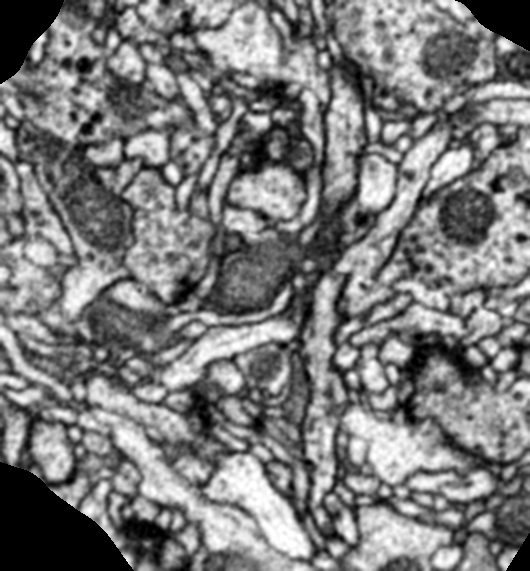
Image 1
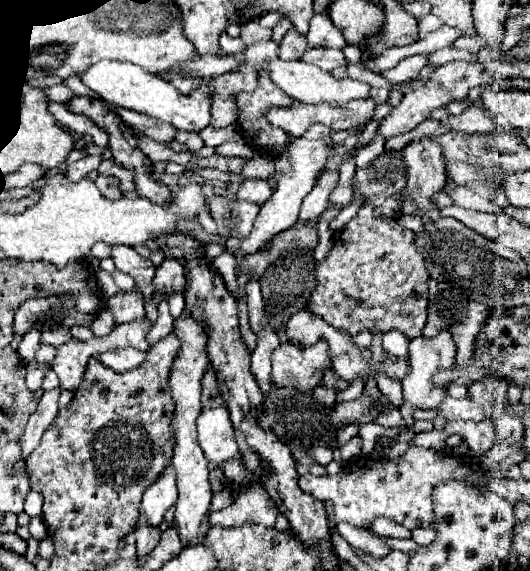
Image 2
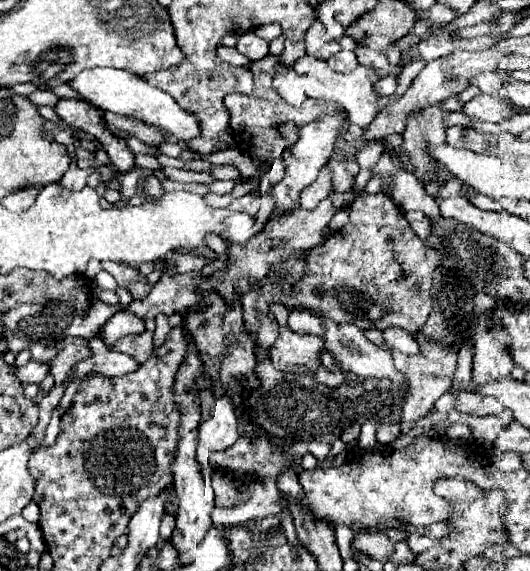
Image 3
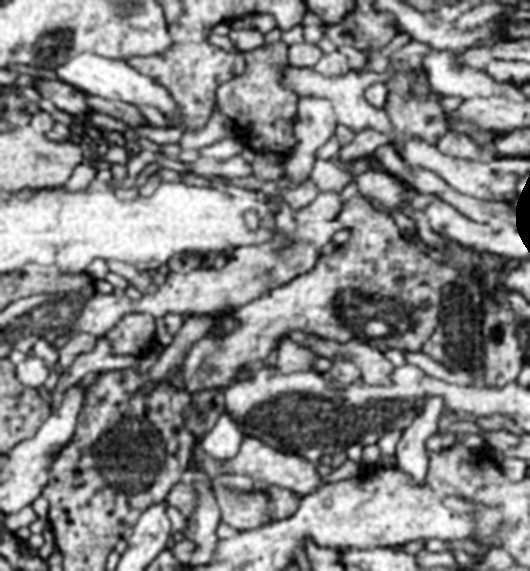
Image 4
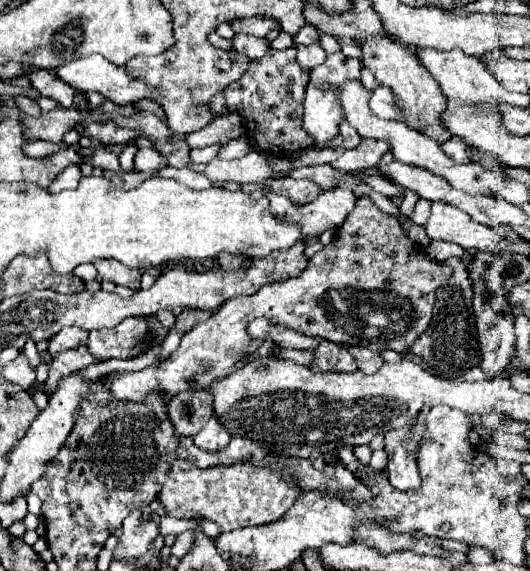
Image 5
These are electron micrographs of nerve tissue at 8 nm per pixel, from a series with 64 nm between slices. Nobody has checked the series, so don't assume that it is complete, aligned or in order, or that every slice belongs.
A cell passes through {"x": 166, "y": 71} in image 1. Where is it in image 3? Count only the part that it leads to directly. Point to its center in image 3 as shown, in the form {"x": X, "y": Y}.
{"x": 478, "y": 405}

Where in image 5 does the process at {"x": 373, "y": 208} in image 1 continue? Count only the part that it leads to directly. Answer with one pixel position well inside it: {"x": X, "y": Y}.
{"x": 214, "y": 437}

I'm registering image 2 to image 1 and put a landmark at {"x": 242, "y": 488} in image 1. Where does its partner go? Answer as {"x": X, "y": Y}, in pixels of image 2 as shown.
{"x": 186, "y": 99}

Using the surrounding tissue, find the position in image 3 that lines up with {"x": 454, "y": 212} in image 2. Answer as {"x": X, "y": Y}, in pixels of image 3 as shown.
{"x": 456, "y": 203}

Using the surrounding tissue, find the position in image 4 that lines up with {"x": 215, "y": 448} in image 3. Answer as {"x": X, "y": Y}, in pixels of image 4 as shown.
{"x": 221, "y": 460}

